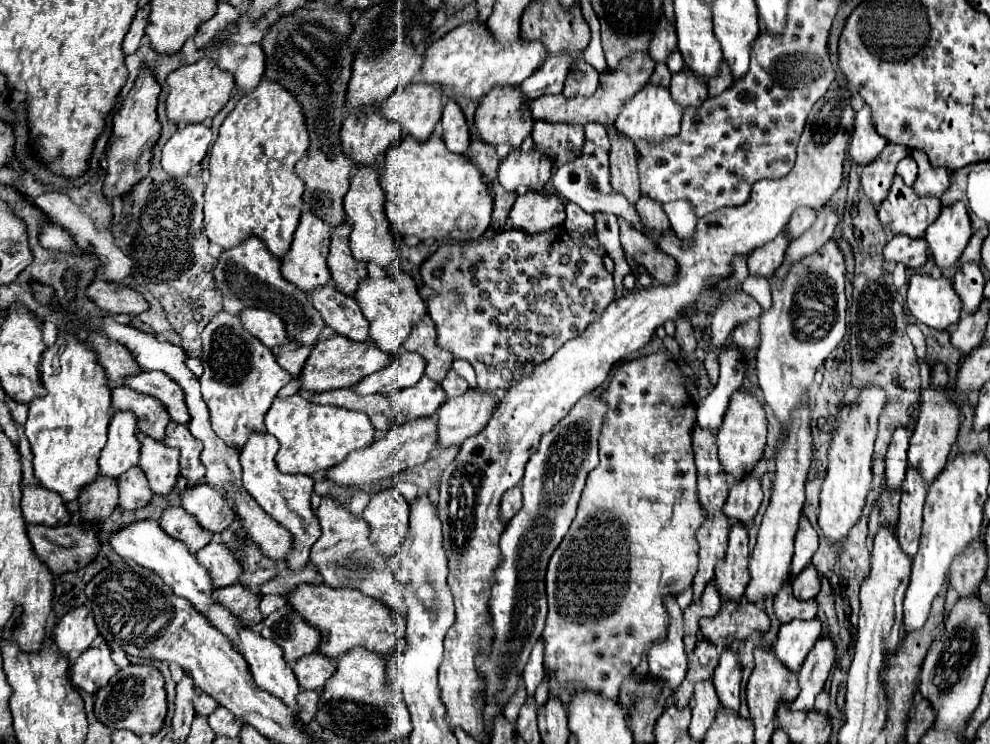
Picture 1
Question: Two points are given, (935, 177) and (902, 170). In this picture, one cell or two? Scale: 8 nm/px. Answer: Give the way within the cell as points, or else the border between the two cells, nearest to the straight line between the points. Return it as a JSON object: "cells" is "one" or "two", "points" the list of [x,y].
{"cells":"two","points":[[911,155],[911,157],[913,157],[913,159],[917,162],[918,167],[917,180],[914,182],[913,187]]}

